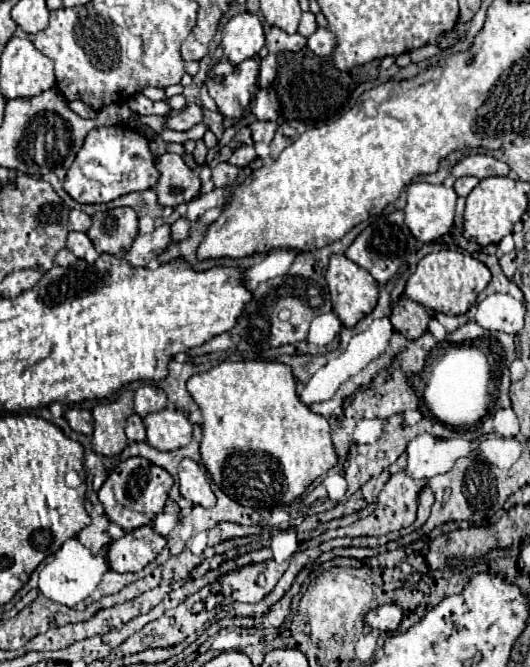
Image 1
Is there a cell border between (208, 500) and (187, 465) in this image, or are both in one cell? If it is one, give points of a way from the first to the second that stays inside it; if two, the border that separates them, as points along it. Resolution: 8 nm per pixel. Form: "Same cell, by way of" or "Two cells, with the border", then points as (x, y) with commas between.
Same cell, by way of (192, 484)

